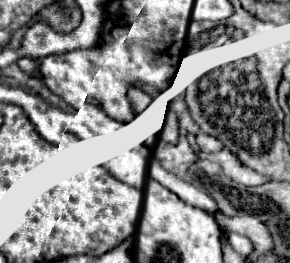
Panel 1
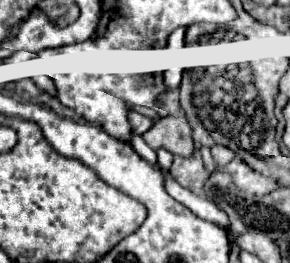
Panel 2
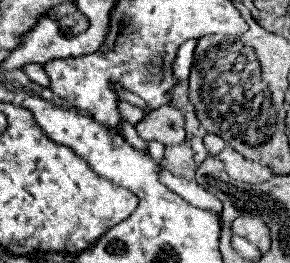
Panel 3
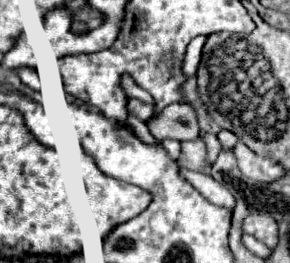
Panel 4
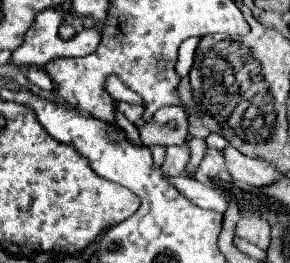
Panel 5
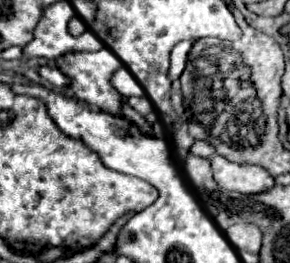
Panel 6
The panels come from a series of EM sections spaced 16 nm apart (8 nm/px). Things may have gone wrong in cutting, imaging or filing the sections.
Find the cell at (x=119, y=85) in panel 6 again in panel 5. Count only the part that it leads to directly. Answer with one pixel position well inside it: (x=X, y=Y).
(x=123, y=95)

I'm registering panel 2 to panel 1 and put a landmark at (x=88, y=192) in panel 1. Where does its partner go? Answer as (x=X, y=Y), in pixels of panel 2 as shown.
(x=76, y=198)

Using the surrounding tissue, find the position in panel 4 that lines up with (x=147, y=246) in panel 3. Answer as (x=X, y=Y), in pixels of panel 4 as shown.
(x=159, y=242)

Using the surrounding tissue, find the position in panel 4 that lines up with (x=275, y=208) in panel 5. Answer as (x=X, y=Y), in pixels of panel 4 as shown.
(x=283, y=206)

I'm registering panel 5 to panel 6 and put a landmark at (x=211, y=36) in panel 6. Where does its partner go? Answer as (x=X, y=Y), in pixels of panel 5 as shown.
(x=219, y=32)

